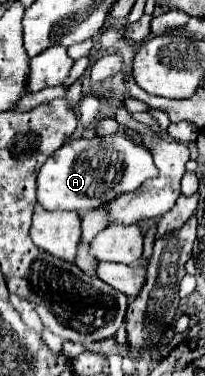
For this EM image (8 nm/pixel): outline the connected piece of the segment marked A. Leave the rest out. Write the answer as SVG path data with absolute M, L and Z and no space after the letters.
M95 136L91 140L69 140L59 148L51 158L41 166L37 174L37 202L45 210L75 210L75 212L87 212L93 210L105 202L111 202L117 194L131 192L139 188L147 178L157 176L157 168L151 160L149 150L143 144L137 144L133 140L121 138L121 136Z

